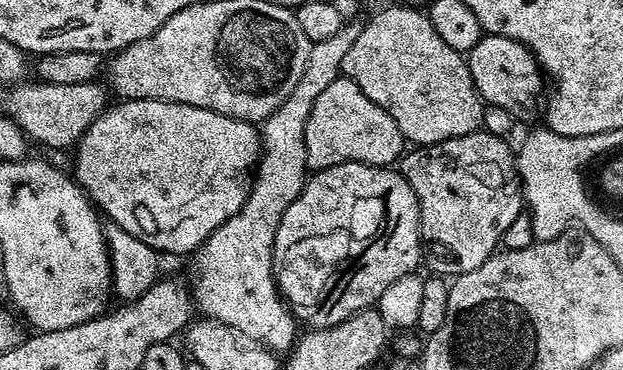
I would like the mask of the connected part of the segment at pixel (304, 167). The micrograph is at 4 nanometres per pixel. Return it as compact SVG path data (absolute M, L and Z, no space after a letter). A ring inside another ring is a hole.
M348 20L334 36L312 43L302 80L298 80L294 92L259 127L260 160L250 178L248 199L194 254L196 271L190 281L190 297L195 309L199 313L201 310L205 319L226 324L237 334L273 352L291 351L298 338L298 323L276 289L276 278L272 275L274 236L286 208L294 204L310 174L304 139L310 108L314 108L314 100L322 96L328 85L341 77L346 52L358 40L360 27L359 21Z

